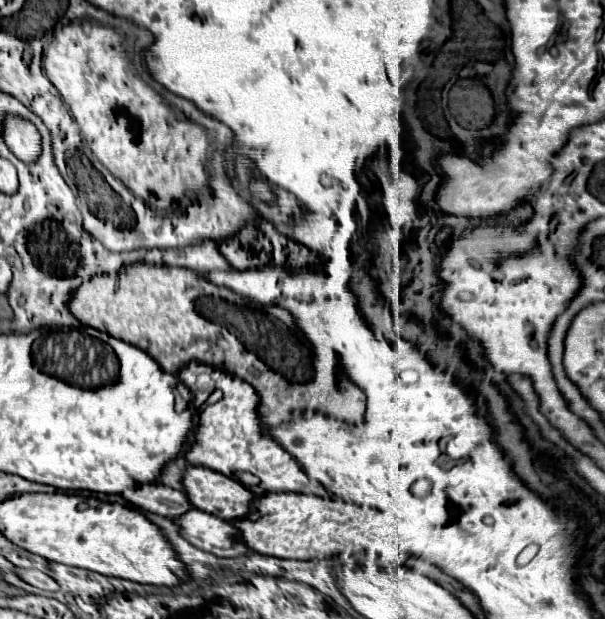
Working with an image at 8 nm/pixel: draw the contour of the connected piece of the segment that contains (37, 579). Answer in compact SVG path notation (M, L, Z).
M16 568L16 574L18 574L24 582L28 582L30 586L36 586L36 588L40 588L40 590L50 590L50 592L56 592L56 590L58 590L56 582L54 582L50 576L46 576L44 572L36 570L36 568Z

